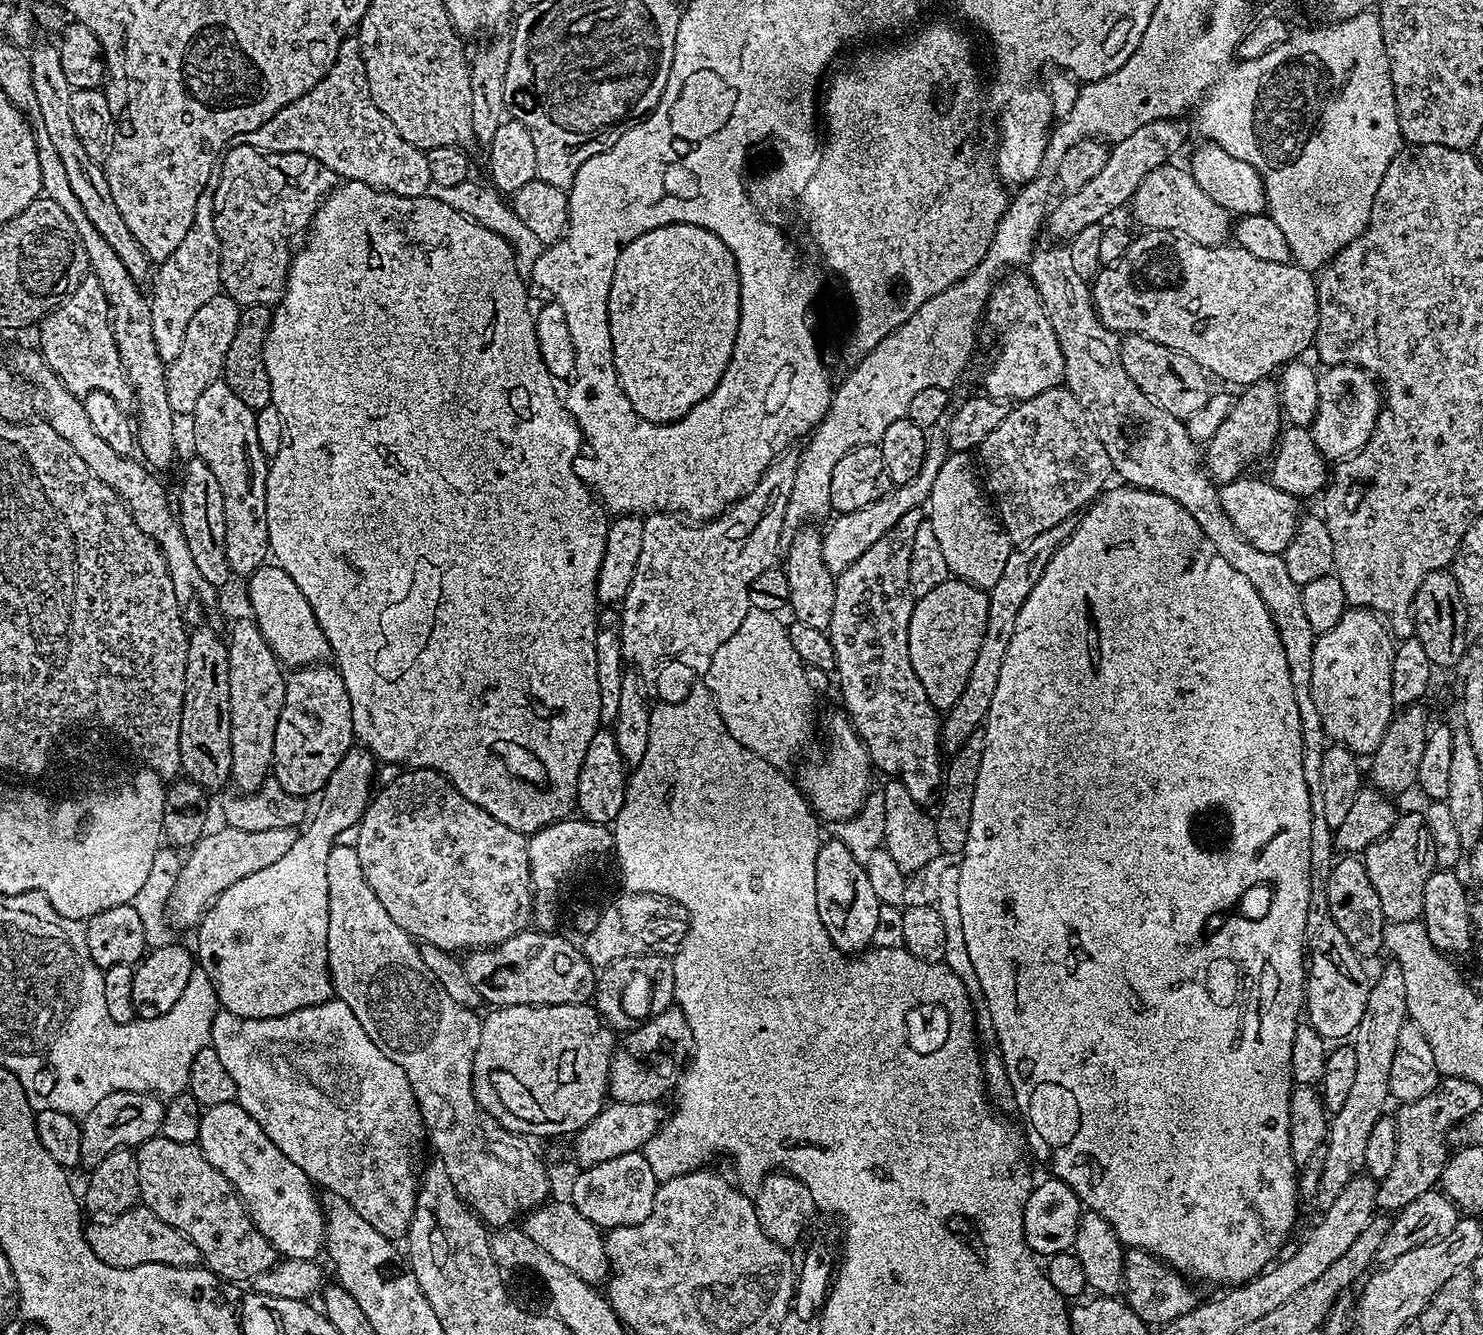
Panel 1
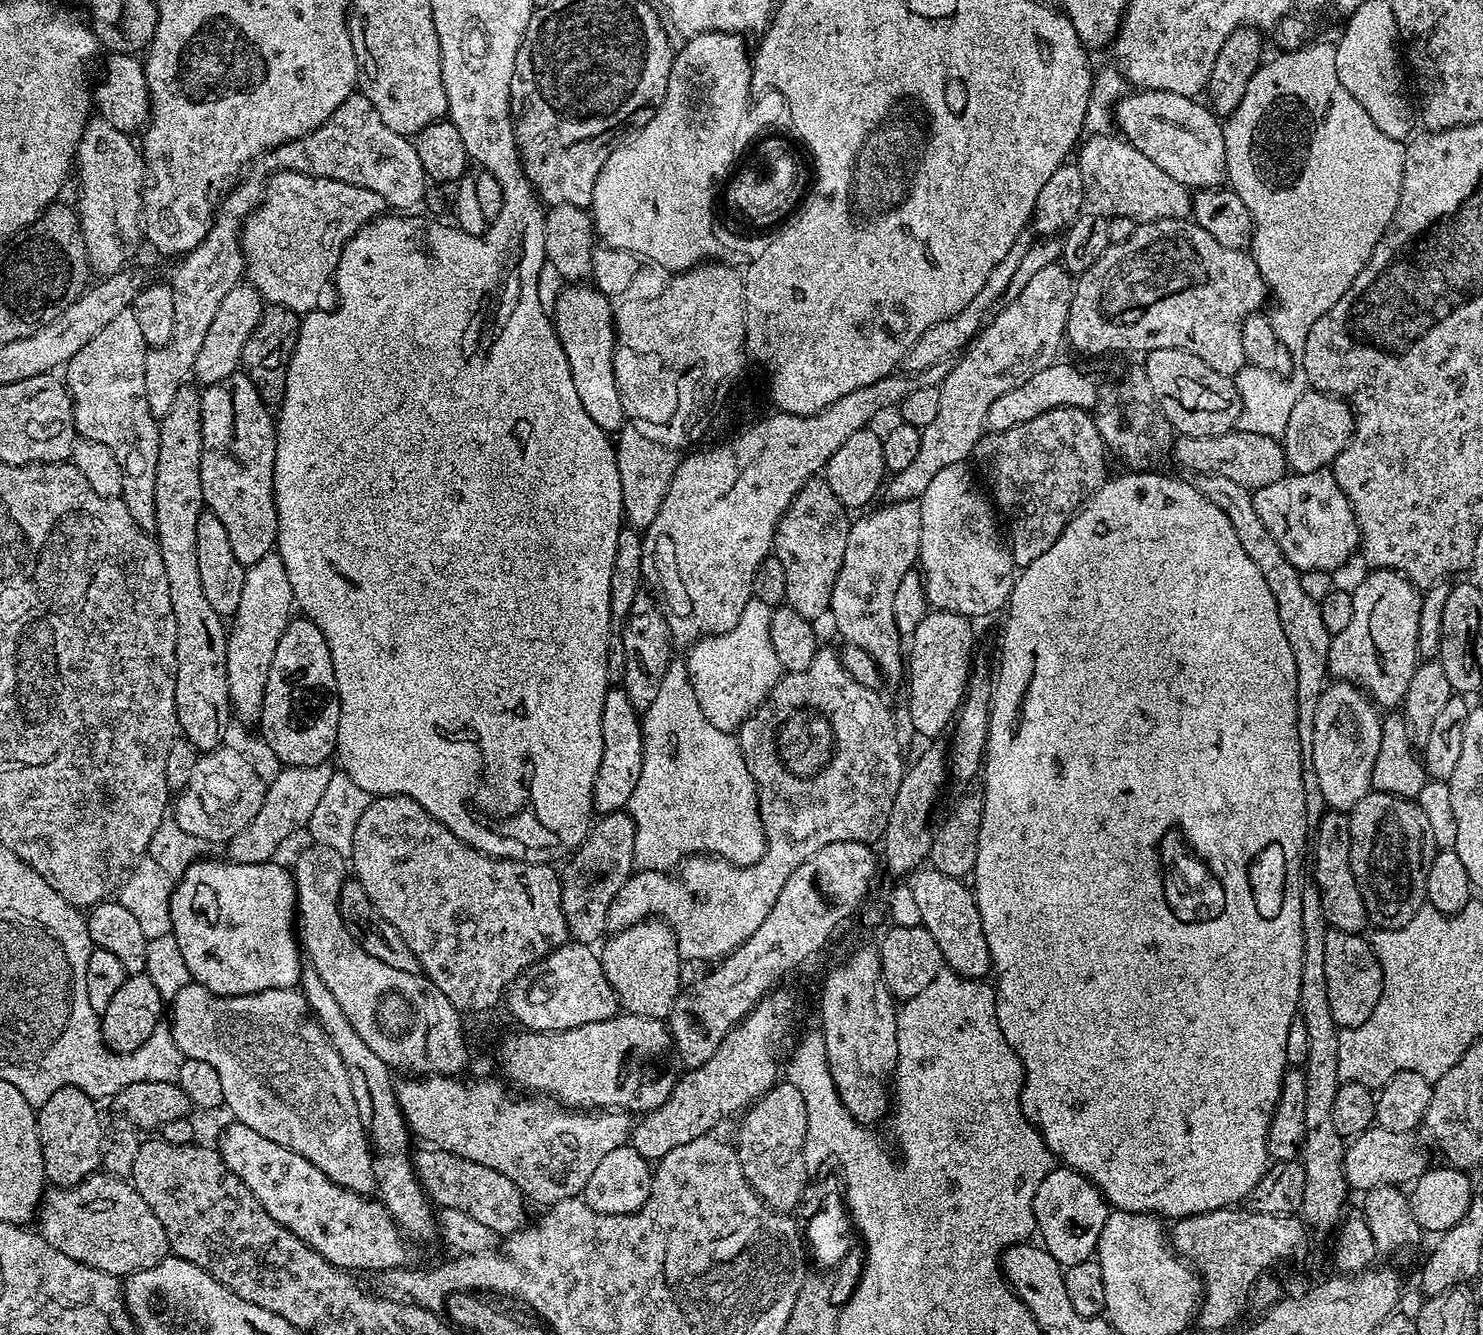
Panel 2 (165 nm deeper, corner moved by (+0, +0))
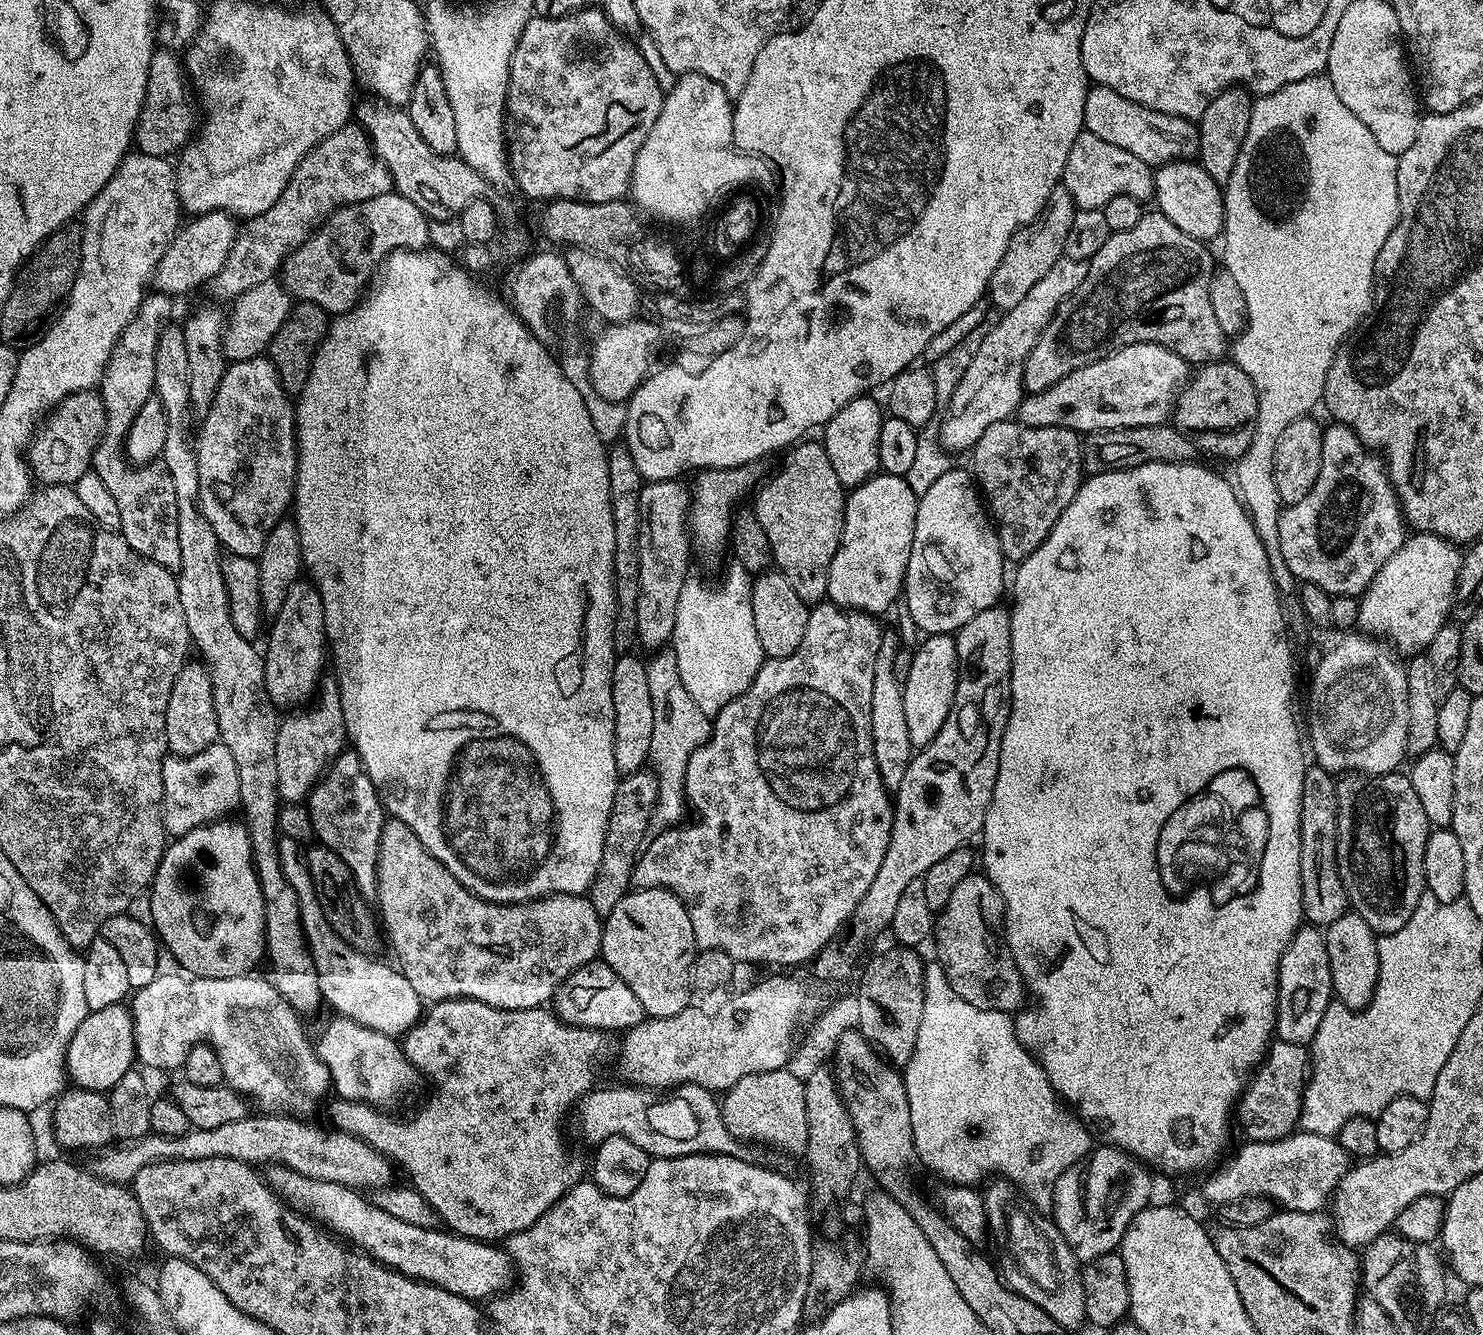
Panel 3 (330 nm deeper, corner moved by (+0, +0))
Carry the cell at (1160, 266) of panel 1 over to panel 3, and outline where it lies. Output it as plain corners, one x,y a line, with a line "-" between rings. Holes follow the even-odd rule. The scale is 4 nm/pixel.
1158,210
1145,211
1143,218
1130,230
1114,232
1106,246
1088,261
1086,278
1082,278
1074,294
1061,300
1046,330
1040,332
1038,342
1025,358
1025,393
1046,390
1054,382
1066,378
1066,374
1074,374
1074,370
1090,366
1090,362
1098,362
1131,344
1157,344
1169,348
1192,366
1219,361
1223,357
1220,355
1226,352
1226,337
1214,318
1214,309
1210,307
1214,265
1208,248
1211,247
1205,241
1190,238
1190,234
1178,230
1178,226

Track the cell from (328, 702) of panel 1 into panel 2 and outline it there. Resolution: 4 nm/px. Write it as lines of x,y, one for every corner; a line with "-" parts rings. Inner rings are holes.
307,618
289,620
282,638
278,638
278,650
274,650
274,662
270,662
270,678
266,678
266,698
258,731
264,735
268,748
281,760
280,764
290,767
314,767
323,765
336,750
340,700
336,696
334,662
330,662
330,646
322,638
322,630

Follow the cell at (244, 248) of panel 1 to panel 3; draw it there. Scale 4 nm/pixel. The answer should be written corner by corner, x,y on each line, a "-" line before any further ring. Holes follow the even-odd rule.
395,190
382,194
378,198
370,198
366,202
347,204
344,208
337,208
336,211
331,213
328,219
308,237
308,239
302,241
300,245
284,259
282,283
297,301
305,300
306,302
314,302
318,306
322,306
322,310
329,314
350,312
360,303
362,297
365,295
366,289
371,285
380,265
384,263
384,259
387,258
391,252
398,252
401,250
424,250
429,247
428,223
429,219
425,216
424,212
418,210
418,206
414,206
414,202
410,202
410,198
402,198
402,194
398,194

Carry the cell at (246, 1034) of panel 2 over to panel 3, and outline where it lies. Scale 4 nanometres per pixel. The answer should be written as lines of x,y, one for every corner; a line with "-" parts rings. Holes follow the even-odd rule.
245,974
243,976
235,976
234,978
206,978
205,976
198,976
195,978
189,978
187,980
183,980
182,978
178,978
177,975
158,975
154,978
154,982
150,982
150,986
142,986
141,988
135,989
131,993
130,996
130,1013
131,1013
131,1020
133,1026
133,1038
136,1040
136,1060
139,1063
144,1063
145,1069
148,1068
176,1068
176,1070
183,1069
184,1063
186,1062
186,1054
190,1054
190,1050
196,1044
209,1044
214,1050
214,1054
218,1054
218,1062
222,1062
222,1074
224,1075
224,1084
227,1085
229,1088
233,1088
236,1092
239,1092
241,1096
247,1098
253,1105
256,1104
258,1107
257,1109
263,1110
265,1113
268,1114
276,1114
276,1113
284,1113
284,1114
308,1114
304,1112
312,1112
316,1108
316,1103
319,1102
320,1099
323,1098
324,1095
329,1095
330,1092
330,1085
332,1083
332,1079
330,1078
330,1074
328,1073
328,1068
324,1063
322,1063
318,1057
316,1057
313,1045
310,1043
310,1040
307,1040
304,1037
304,1028
300,1025
301,1017
292,1009
287,1002
284,1001
282,997
278,994
278,990
273,986
271,979
264,978
262,980
260,977
256,976
257,974

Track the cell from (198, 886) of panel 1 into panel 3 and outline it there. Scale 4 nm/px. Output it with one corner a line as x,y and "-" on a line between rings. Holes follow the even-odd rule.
321,679
314,699
299,710
285,715
288,717
279,721
276,730
278,790
285,803
303,803
325,768
332,763
335,756
345,751
348,744
346,722
342,718
340,688
335,679

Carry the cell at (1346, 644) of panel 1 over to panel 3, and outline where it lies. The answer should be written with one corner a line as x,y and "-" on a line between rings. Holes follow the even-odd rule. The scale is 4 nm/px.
1416,532
1409,535
1404,545
1374,574
1374,582
1359,597
1358,628
1361,633
1373,634
1385,638
1397,653
1411,658
1423,653
1430,642
1434,642
1434,634
1442,630
1444,624
1449,623
1451,612
1454,612
1454,597
1456,583
1460,573
1462,552
1450,540
1443,540
1429,532

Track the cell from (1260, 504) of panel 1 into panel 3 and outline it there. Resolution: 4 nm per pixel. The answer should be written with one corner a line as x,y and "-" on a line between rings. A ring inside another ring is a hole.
1335,422
1329,423
1329,425
1324,428
1324,433
1322,434
1322,462
1320,463
1318,478
1314,482
1312,489
1306,494
1306,498
1287,505
1281,511
1278,518
1278,542
1282,550
1284,568
1287,571
1292,571
1297,576
1297,581
1313,584
1314,586
1322,586
1322,590
1331,592
1333,596
1355,596
1359,598
1363,596
1364,591
1370,586
1370,582
1374,582
1374,574
1378,574
1378,570
1382,570
1382,566
1386,566
1390,554
1394,554
1404,545
1406,521
1404,519
1404,510
1400,507
1400,499
1396,497
1396,489
1388,481
1388,473
1383,459
1379,455
1373,454
1365,446
1353,428
1348,427
1346,424

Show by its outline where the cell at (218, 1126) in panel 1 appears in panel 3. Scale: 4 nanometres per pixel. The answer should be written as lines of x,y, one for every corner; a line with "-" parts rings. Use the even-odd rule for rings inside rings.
281,1164
267,1165
262,1175
289,1208
295,1208
311,1218
341,1241
367,1252
393,1272
401,1272
415,1280
445,1288
450,1290
450,1294
458,1294
473,1302
487,1302
509,1291
513,1283
512,1259
503,1247
495,1243
471,1240
469,1236
458,1236
451,1230
441,1230
439,1227
410,1226
410,1222
402,1222
386,1214
386,1210
378,1210
378,1206
374,1206
367,1195
355,1188
347,1188
338,1182
306,1178
298,1174
298,1170
290,1170

